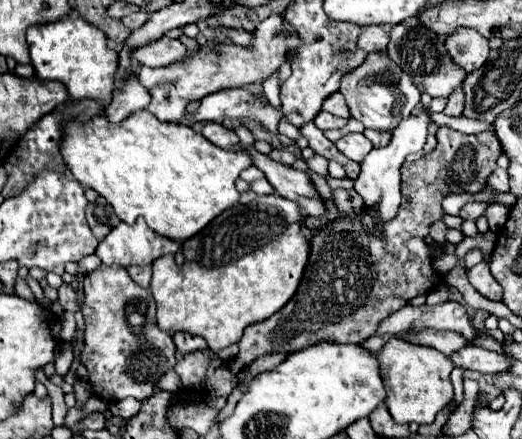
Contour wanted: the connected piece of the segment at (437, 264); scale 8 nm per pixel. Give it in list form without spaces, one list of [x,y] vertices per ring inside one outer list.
[[[443,253],[441,257],[437,257],[433,263],[433,269],[437,271],[437,273],[447,273],[447,271],[451,271],[455,265],[457,265],[457,257],[455,255],[447,255],[447,253]]]

